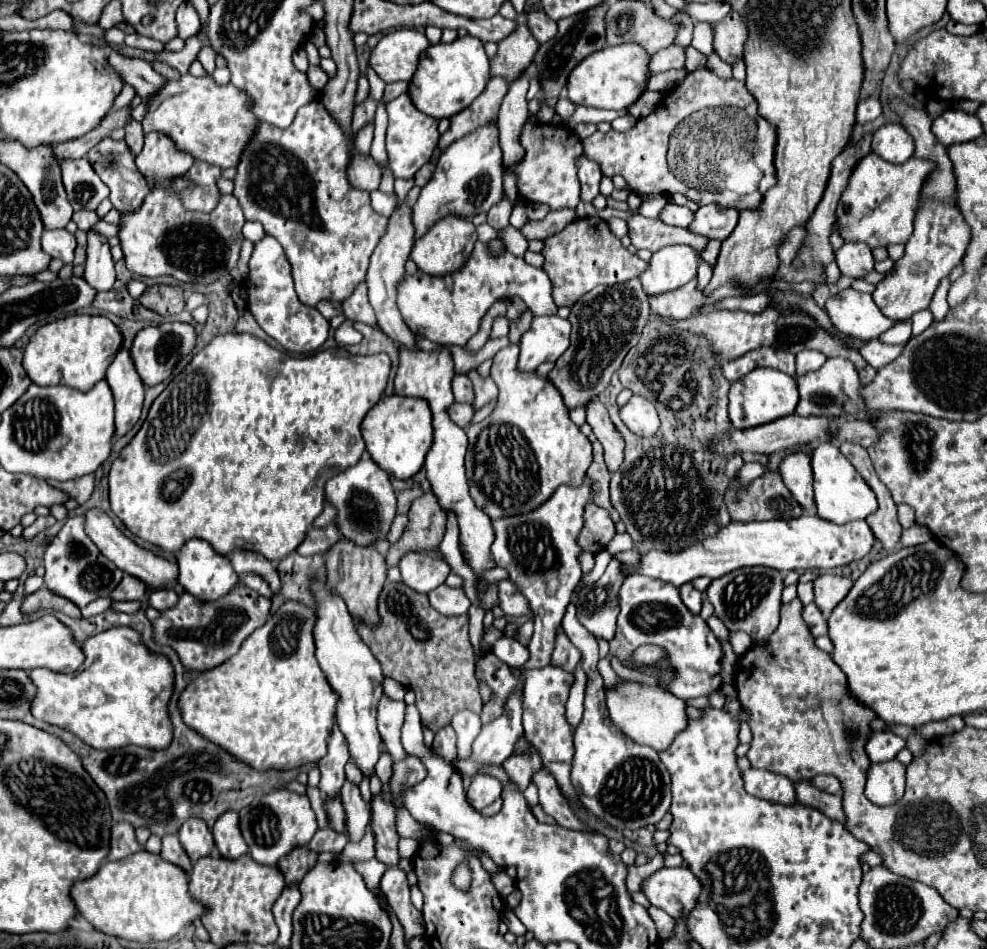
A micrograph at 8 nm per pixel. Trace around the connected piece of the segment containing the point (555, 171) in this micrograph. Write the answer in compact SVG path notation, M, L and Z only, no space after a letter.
M526 122L520 142L522 142L526 154L518 164L508 168L518 174L518 194L528 202L548 204L552 210L558 210L564 206L576 208L576 204L580 202L580 182L576 176L574 160L584 150L582 150L580 138L574 134L574 130L570 130L566 126L552 126L552 134L550 132L546 134L542 130L542 126Z

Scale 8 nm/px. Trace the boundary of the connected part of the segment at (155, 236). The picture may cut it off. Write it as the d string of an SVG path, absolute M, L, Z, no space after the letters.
M174 180L174 194L162 188L152 188L138 212L124 212L120 220L120 244L126 260L126 268L138 276L158 278L172 276L180 284L208 286L220 276L228 274L230 268L240 260L240 244L244 240L242 226L244 216L234 196L222 196L214 212L186 212L176 196L188 180Z

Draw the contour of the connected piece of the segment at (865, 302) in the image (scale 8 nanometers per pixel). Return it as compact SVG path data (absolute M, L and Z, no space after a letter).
M852 288L830 298L826 302L826 312L836 330L860 340L876 340L896 324L880 312L872 294L856 292Z

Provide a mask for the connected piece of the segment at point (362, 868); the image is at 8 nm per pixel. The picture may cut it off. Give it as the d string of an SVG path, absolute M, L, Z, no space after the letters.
M372 858L372 860L366 860L366 862L356 860L356 862L352 862L352 866L358 868L358 874L362 874L366 886L374 892L374 896L376 896L378 902L380 902L380 906L382 906L384 910L388 910L388 904L384 904L384 900L380 898L380 896L382 896L382 894L380 894L380 878L382 878L384 872L388 870L388 866L386 866L384 862L378 862L378 858Z

